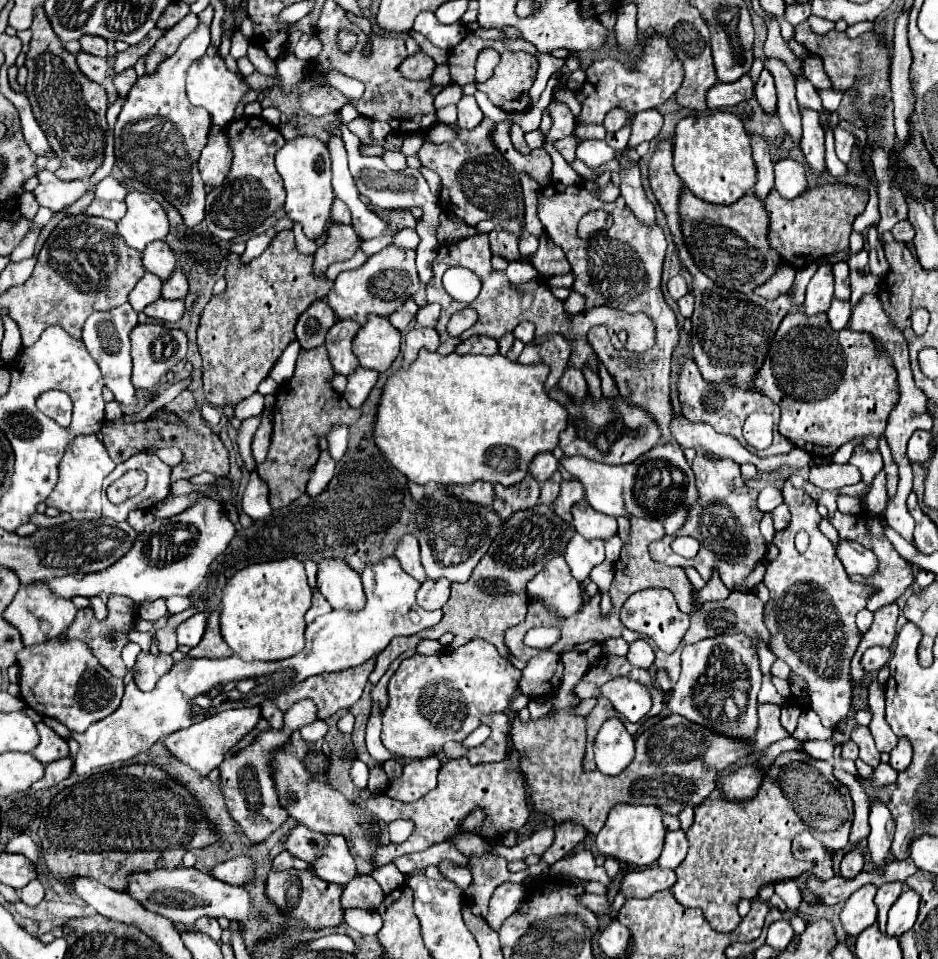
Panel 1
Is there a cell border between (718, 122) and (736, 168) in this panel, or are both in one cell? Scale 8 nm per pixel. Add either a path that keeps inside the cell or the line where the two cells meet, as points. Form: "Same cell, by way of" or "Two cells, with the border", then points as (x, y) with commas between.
Same cell, by way of (723, 145)

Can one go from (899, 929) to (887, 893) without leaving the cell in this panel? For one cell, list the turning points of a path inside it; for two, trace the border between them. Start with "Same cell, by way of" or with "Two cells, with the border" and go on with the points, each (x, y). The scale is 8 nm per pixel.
Two cells, with the border (886, 931), (887, 917), (890, 908), (894, 905), (894, 902), (898, 900), (900, 894), (902, 894), (903, 889), (905, 889), (906, 886)

